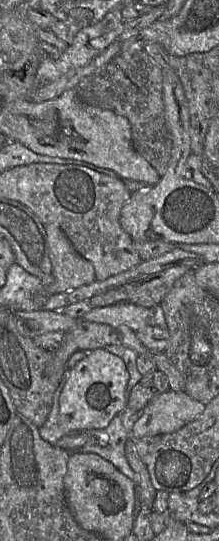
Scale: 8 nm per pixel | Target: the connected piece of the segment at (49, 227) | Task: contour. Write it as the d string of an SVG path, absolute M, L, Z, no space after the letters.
M56 223L44 224L54 282L46 288L47 296L75 290L96 281L95 269L84 259Z

